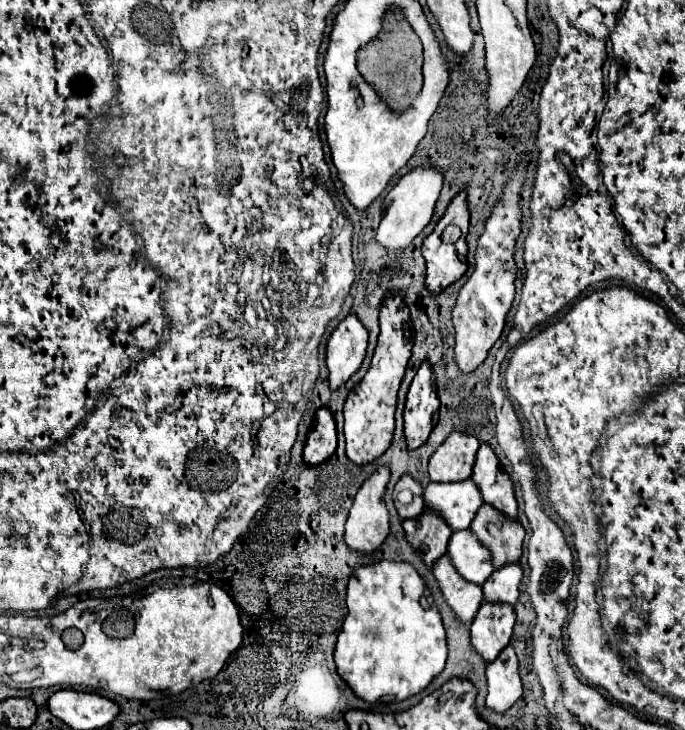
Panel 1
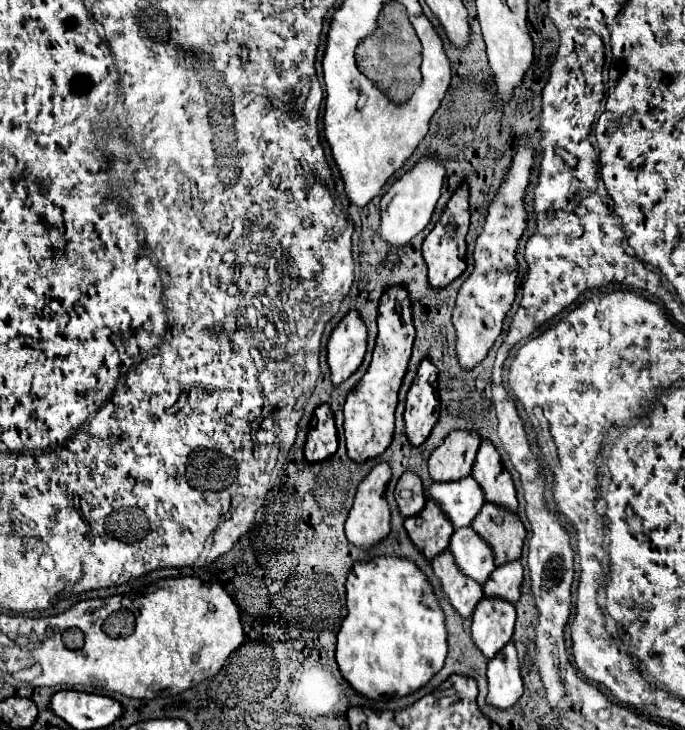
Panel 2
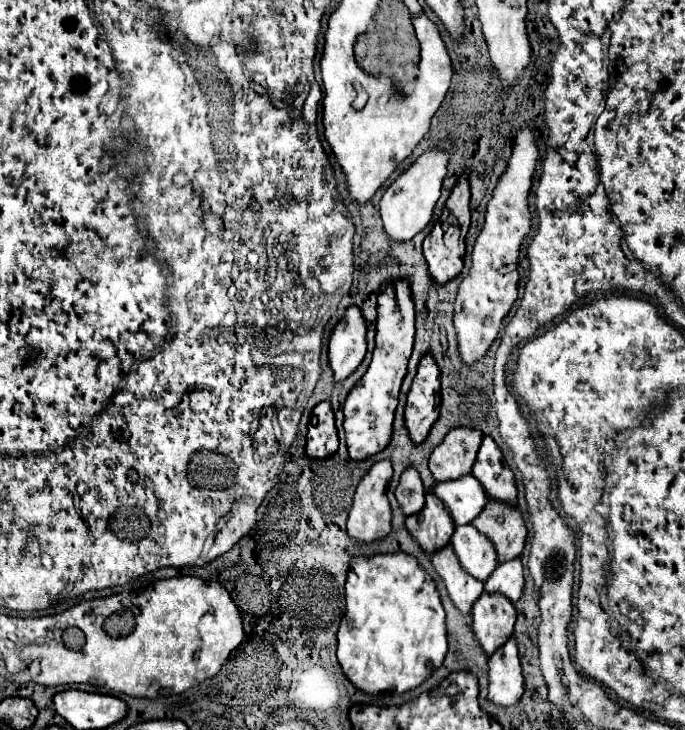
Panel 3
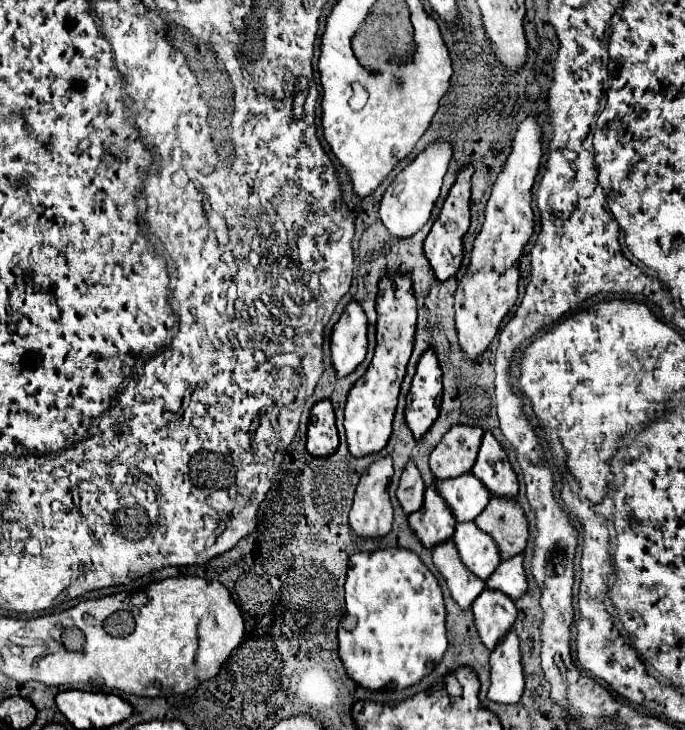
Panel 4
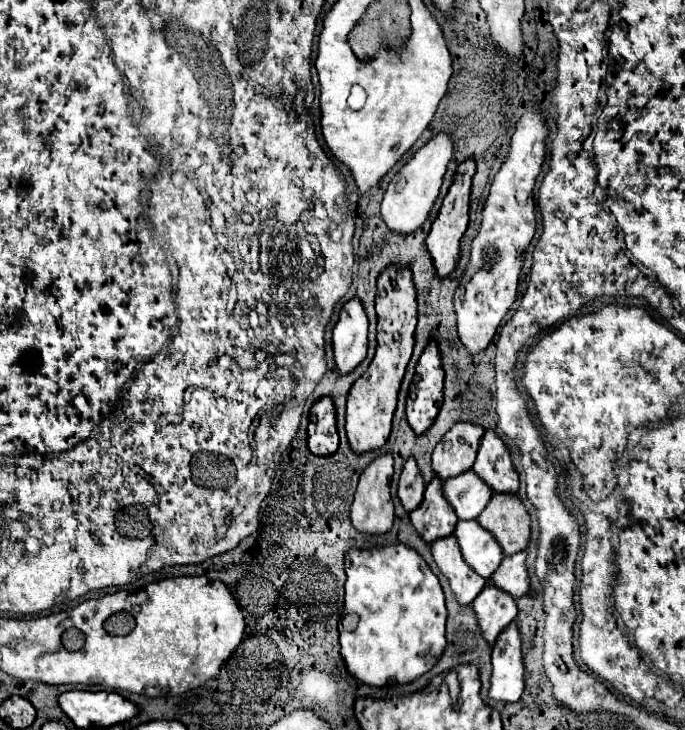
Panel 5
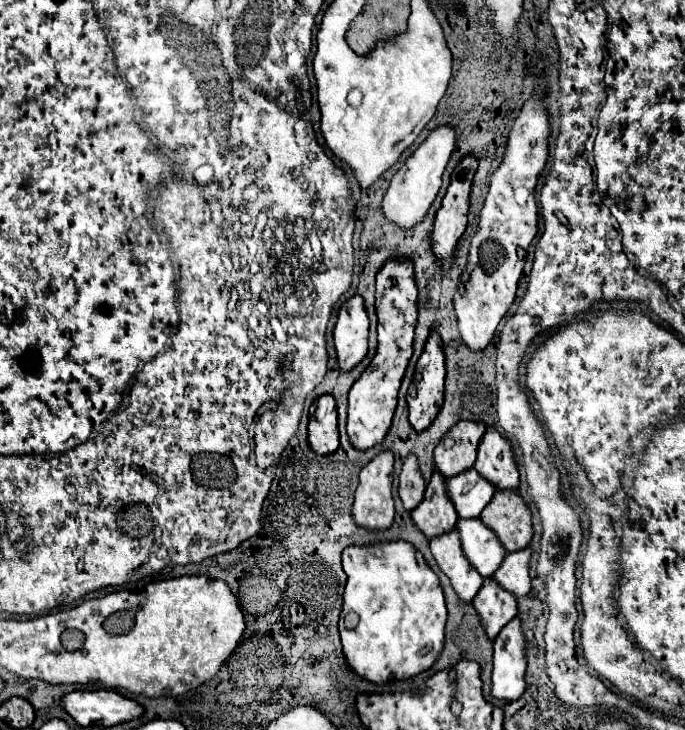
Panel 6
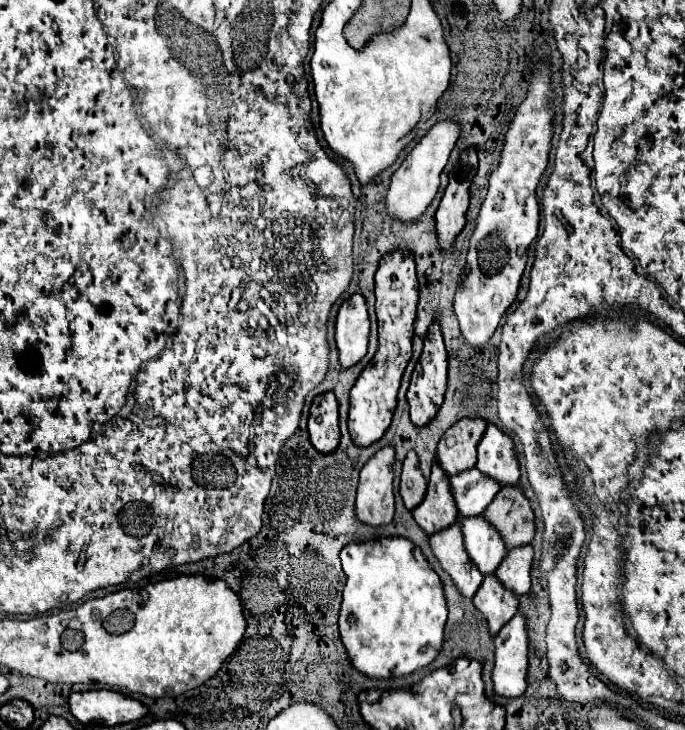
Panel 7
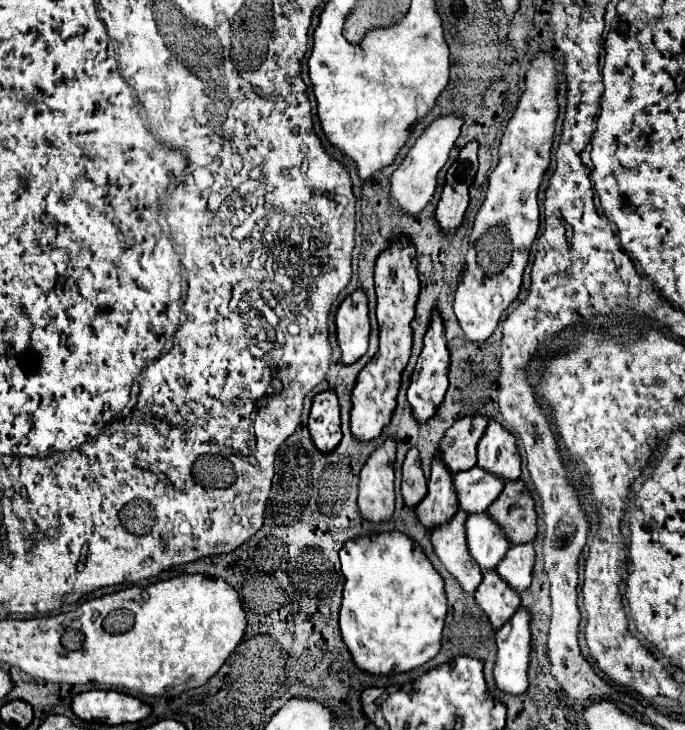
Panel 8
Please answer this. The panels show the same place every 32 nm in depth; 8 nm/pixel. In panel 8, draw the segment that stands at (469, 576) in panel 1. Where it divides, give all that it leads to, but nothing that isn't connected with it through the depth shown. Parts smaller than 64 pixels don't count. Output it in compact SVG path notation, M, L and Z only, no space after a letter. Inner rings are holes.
M486 514L468 516L466 520L466 544L470 556L478 562L482 572L496 570L500 560L506 556L510 544L500 526Z

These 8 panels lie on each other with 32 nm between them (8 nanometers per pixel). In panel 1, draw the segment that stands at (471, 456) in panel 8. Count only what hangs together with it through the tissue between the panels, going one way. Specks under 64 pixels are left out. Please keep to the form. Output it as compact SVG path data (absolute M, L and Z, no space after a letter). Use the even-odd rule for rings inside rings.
M454 434L432 454L428 472L430 482L460 482L472 476L478 440L468 434Z

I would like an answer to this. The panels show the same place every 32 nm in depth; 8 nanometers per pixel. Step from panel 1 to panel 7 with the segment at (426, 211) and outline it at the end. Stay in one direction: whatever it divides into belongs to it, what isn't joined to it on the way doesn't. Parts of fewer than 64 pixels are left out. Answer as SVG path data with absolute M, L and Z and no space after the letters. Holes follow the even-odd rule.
M444 120L434 124L434 128L428 130L428 134L416 144L416 148L406 156L402 166L394 172L388 194L386 194L386 214L398 222L412 224L420 220L424 210L432 204L438 188L440 188L440 174L448 162L448 156L458 140L458 124Z

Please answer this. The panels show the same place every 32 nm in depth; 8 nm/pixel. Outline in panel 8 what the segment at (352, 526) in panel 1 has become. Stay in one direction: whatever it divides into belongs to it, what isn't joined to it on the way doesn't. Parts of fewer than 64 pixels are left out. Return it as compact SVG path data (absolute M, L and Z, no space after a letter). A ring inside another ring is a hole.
M386 440L368 458L360 472L358 488L358 510L368 522L386 522L394 512L394 464L396 444Z

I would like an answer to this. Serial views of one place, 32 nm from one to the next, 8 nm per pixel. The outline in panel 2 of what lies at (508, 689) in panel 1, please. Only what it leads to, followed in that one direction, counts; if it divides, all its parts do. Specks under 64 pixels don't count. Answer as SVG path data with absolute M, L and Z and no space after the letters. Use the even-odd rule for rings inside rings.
M508 642L490 662L488 662L488 698L486 702L498 710L506 710L516 704L522 696L520 662L516 648Z

